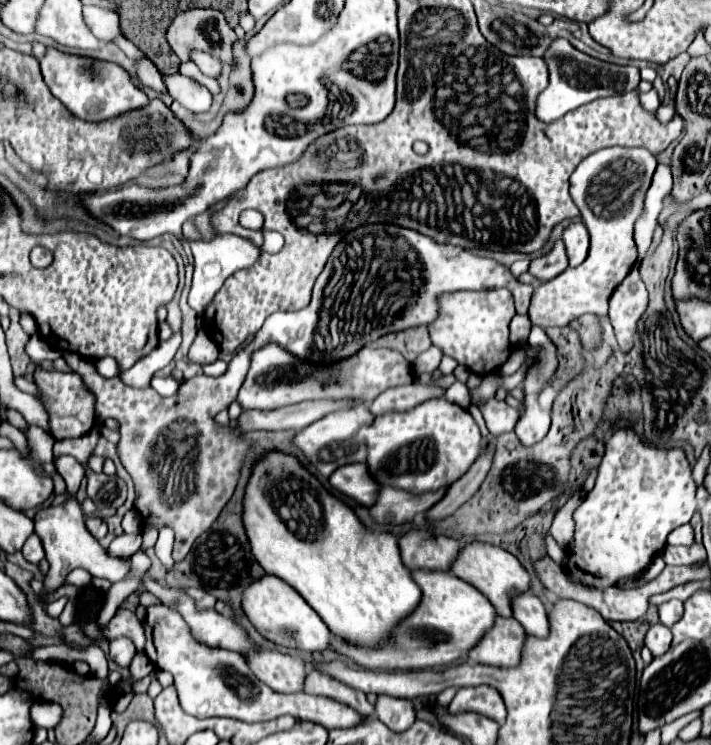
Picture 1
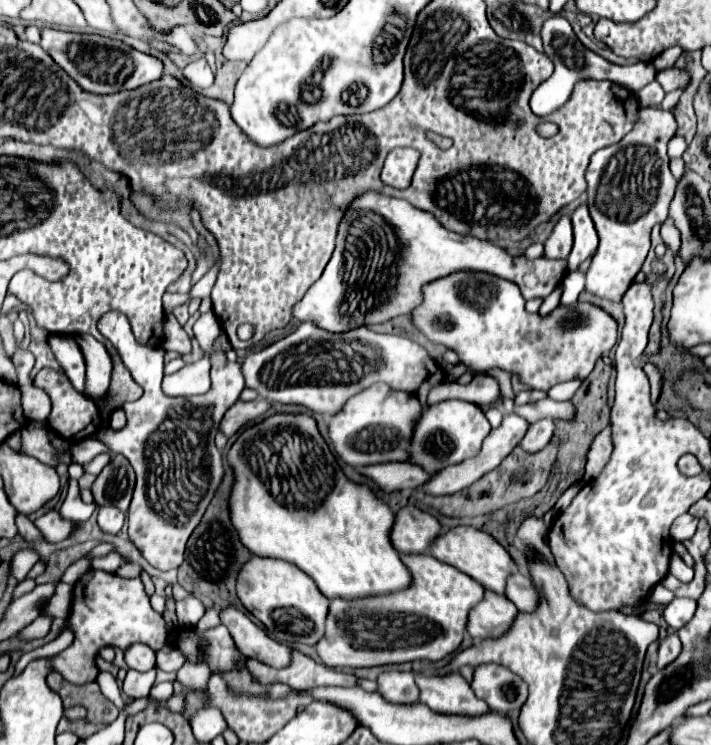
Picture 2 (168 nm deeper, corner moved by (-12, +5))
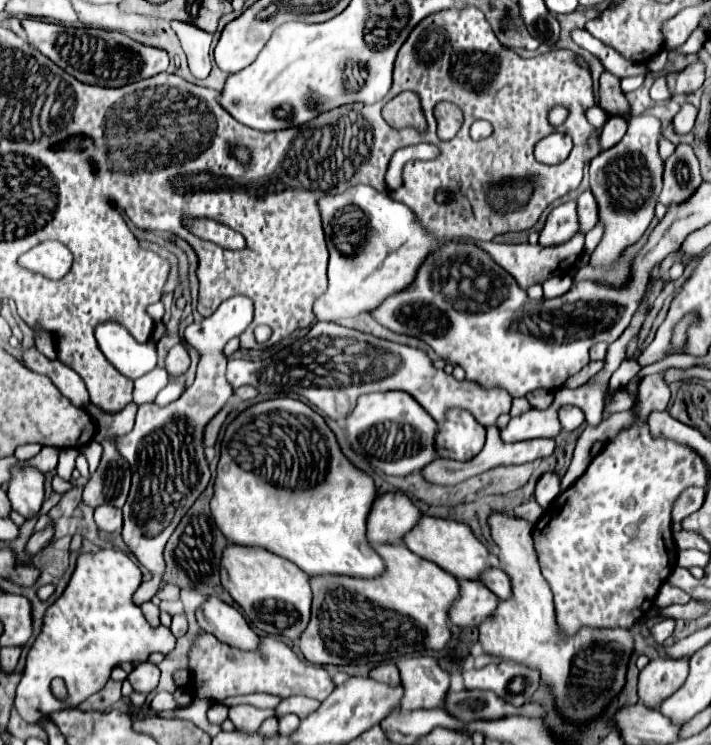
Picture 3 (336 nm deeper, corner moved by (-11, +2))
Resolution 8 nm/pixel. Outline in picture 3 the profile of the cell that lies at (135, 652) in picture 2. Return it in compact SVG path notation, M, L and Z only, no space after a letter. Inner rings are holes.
M149 661L137 663L133 673L129 675L129 683L133 685L133 691L143 693L143 695L155 691L155 687L159 683L159 669L157 669L157 665L153 665Z

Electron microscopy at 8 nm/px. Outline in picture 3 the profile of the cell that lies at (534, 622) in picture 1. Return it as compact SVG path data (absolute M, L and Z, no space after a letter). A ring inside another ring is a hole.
M491 567L487 571L483 571L481 581L485 587L489 587L499 599L507 599L511 595L511 583L509 577L499 569L499 567Z

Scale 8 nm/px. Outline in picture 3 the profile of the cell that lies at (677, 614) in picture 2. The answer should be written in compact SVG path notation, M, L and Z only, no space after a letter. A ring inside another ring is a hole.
M663 619L663 621L659 621L657 625L653 625L651 627L651 641L653 643L663 643L671 633L673 633L673 619Z

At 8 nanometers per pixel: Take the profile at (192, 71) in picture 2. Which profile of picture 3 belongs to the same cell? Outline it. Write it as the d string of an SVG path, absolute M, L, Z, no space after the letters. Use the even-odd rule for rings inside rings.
M173 21L171 29L177 33L181 47L187 55L189 69L197 79L205 79L211 71L211 59L209 59L209 47L211 47L211 33L195 27L193 23L185 21Z

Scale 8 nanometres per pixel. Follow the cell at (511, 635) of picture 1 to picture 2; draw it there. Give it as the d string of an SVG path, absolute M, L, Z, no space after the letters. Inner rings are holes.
M486 590L484 600L472 608L472 616L468 618L468 634L474 640L502 638L512 628L516 616L518 610L506 596Z

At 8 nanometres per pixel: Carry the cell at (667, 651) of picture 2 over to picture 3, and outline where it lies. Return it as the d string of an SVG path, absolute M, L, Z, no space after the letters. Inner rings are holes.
M655 659L639 673L639 701L655 709L667 697L671 697L687 679L689 663L685 659Z

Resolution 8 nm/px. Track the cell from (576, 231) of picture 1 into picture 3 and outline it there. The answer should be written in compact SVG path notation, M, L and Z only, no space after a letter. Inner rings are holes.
M589 189L577 197L577 213L579 213L579 223L581 223L579 231L583 231L583 233L593 229L595 223L599 221L599 207Z

